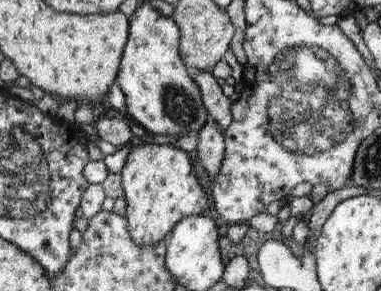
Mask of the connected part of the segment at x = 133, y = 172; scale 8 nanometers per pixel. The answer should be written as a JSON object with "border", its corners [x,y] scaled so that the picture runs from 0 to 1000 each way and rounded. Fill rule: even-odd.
{"border":[[[362,485],[331,540],[315,584],[318,643],[331,718],[331,787],[352,842],[404,842],[446,804],[449,780],[478,746],[535,732],[543,718],[541,663],[530,656],[504,591],[488,519],[446,491],[407,495]]]}

